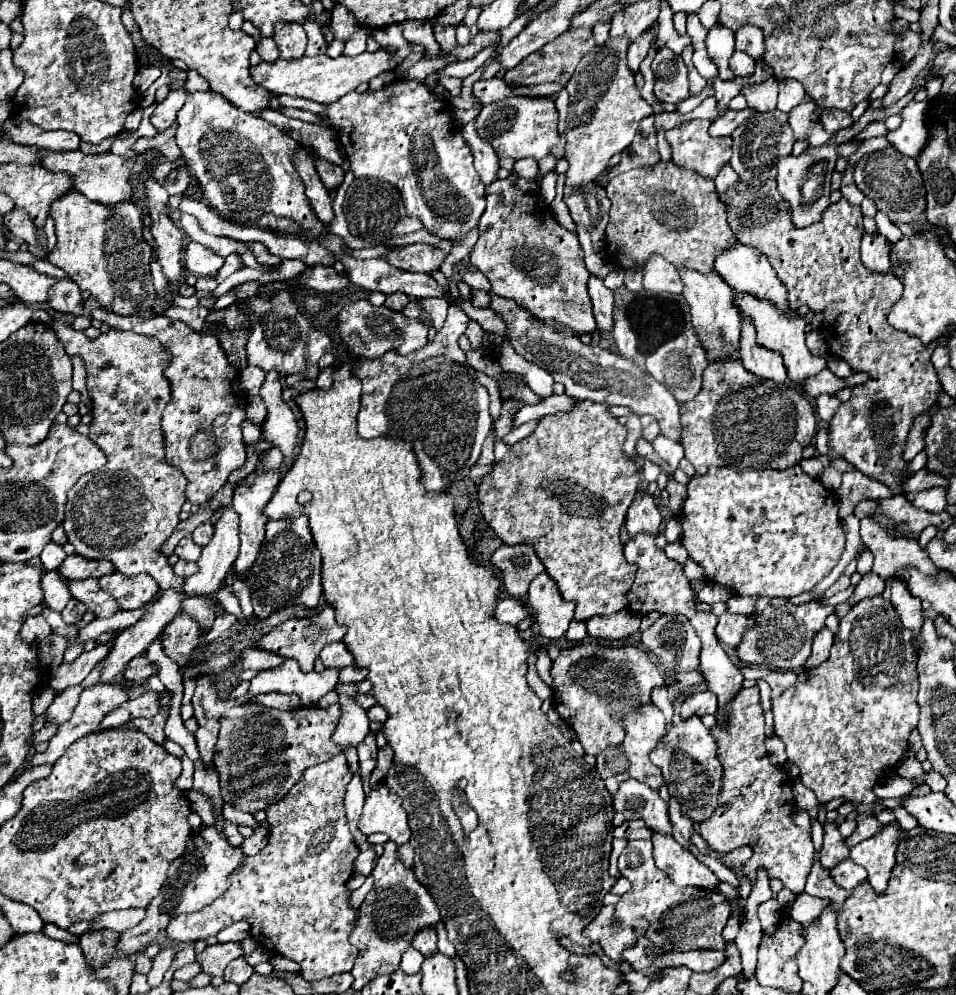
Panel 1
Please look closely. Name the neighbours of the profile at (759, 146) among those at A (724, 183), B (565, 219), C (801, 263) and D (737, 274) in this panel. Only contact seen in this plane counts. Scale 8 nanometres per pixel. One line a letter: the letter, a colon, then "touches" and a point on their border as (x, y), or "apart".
A: touches (734, 171)
B: apart
C: touches (757, 183)
D: apart

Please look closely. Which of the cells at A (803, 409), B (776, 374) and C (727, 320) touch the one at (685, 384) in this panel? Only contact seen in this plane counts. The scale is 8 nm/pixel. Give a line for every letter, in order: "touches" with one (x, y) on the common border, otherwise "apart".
A: touches (700, 388)
B: apart
C: touches (701, 345)

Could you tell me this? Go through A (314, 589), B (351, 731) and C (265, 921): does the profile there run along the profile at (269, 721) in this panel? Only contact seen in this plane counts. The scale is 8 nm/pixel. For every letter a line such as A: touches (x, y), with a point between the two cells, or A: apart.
A: apart
B: touches (334, 729)
C: touches (301, 777)

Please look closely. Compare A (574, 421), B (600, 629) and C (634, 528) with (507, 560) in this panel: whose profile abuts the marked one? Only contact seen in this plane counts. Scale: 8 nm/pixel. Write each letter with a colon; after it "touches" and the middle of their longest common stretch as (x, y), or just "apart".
A: touches (532, 549)
B: apart
C: apart

